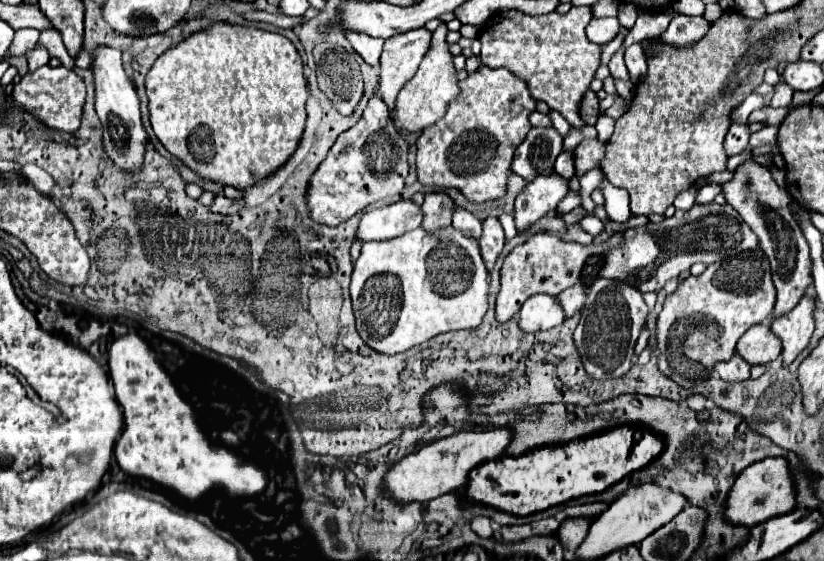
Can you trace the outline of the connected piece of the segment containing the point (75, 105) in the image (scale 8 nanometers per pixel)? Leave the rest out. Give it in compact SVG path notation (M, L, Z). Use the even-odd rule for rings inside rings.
M42 66L36 72L28 72L14 86L12 94L16 94L18 104L24 104L28 110L32 110L32 114L44 116L44 124L47 126L73 134L82 124L82 106L86 98L86 88L82 78L74 70L68 70L64 66L58 68Z

